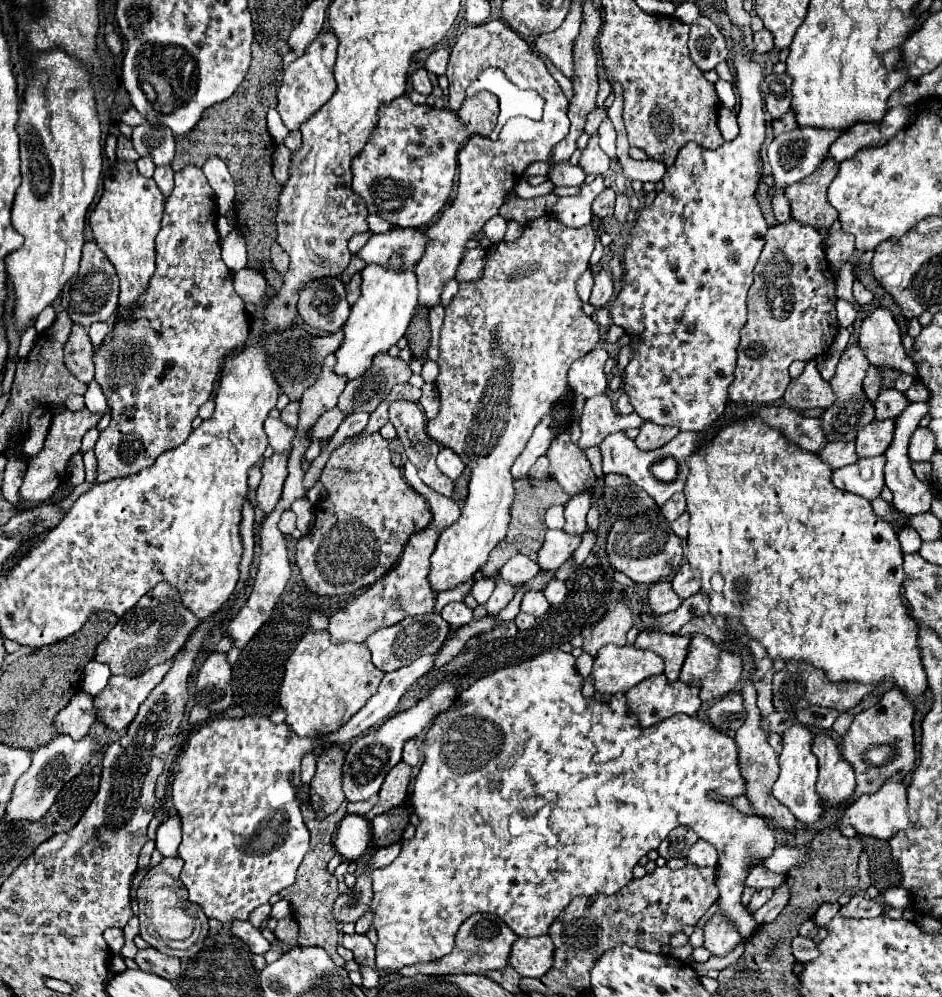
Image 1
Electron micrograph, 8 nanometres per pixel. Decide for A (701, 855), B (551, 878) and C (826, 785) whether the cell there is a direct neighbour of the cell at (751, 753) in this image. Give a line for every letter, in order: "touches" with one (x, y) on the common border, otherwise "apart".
A: apart
B: touches (739, 764)
C: apart

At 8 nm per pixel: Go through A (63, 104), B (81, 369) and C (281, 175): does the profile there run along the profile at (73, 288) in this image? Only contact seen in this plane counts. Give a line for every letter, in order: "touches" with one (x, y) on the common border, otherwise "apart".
A: touches (77, 272)
B: touches (80, 325)
C: apart

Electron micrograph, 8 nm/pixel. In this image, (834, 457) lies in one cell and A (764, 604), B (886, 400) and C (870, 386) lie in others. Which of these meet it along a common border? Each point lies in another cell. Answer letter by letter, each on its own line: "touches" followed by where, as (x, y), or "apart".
A: touches (824, 461)
B: apart
C: apart

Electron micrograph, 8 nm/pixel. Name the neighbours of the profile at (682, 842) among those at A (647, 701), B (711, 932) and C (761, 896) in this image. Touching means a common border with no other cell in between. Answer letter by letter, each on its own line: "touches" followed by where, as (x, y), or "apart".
A: apart
B: apart
C: apart

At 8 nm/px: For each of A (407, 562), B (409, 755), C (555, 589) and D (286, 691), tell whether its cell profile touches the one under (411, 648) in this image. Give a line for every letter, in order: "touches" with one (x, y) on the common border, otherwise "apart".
A: touches (396, 623)
B: apart
C: apart
D: touches (371, 660)

